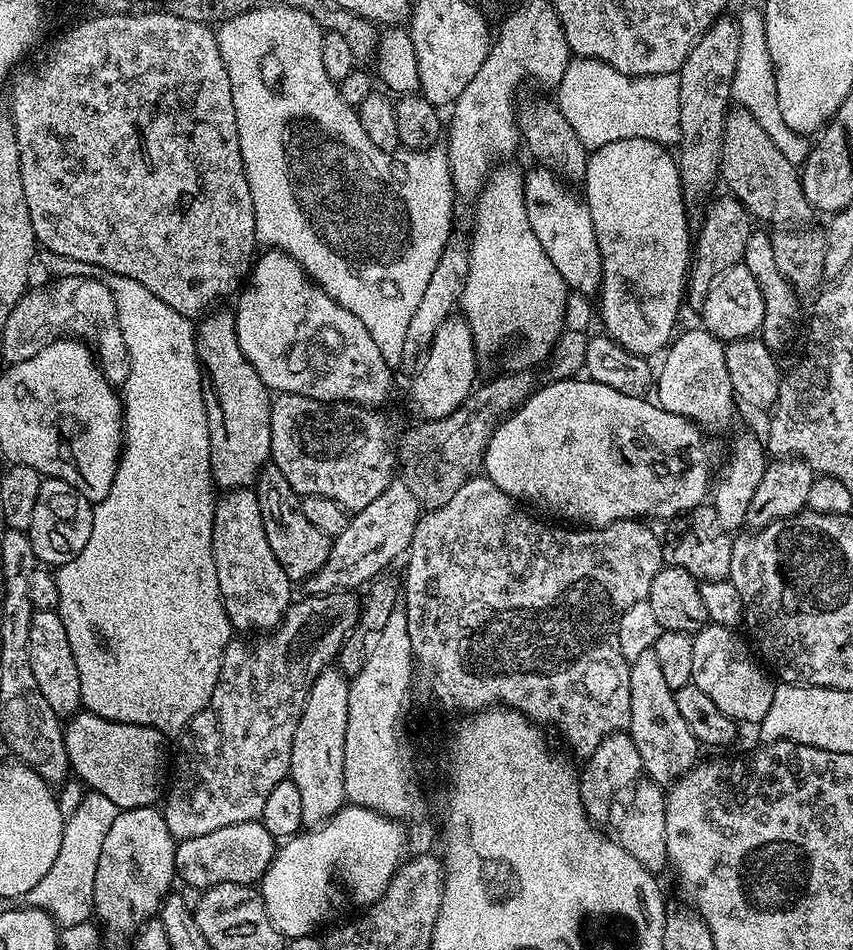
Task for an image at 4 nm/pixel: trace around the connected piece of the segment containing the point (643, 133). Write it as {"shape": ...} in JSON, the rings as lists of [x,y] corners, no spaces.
{"shape":[[[572,58],[568,61],[558,89],[558,103],[565,114],[596,112],[597,145],[609,144],[629,136],[646,138],[665,146],[676,146],[680,142],[679,85],[679,75],[674,72],[661,76],[627,76],[601,60]]]}

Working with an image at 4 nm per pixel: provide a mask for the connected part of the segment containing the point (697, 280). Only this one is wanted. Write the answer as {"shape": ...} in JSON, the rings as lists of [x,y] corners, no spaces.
{"shape":[[[723,194],[713,199],[705,209],[704,221],[696,234],[693,255],[690,262],[688,283],[686,285],[686,302],[688,306],[703,309],[706,295],[714,278],[722,271],[743,261],[746,243],[752,231],[751,217],[741,201],[731,194]]]}

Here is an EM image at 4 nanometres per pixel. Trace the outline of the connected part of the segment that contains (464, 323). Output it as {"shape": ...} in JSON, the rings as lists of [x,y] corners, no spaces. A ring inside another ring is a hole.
{"shape":[[[453,314],[441,322],[427,352],[415,369],[417,372],[416,381],[412,384],[412,404],[421,412],[421,417],[449,416],[460,408],[462,401],[477,383],[476,360],[478,361],[476,344],[472,340],[468,321],[463,315]]]}

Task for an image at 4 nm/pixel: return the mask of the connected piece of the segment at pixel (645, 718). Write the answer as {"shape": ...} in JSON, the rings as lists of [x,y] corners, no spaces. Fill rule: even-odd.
{"shape":[[[647,652],[630,661],[630,722],[627,731],[638,746],[643,775],[655,784],[671,786],[697,763],[698,741],[690,734],[690,726],[678,714],[675,691],[666,686],[666,677],[658,662],[658,654]]]}

